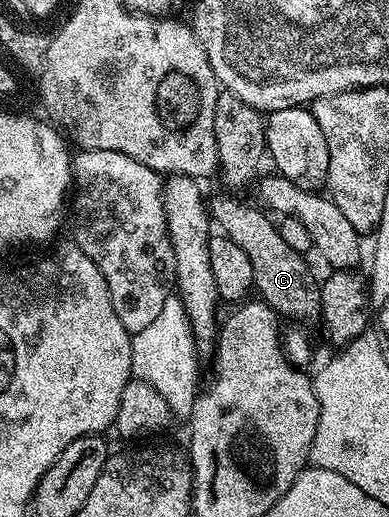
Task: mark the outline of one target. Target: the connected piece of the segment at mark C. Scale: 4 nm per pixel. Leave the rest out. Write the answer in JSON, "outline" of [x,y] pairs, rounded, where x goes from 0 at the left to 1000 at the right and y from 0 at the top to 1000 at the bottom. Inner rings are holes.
{"outline":[[[578,377],[537,389],[537,420],[602,472],[632,487],[653,528],[650,555],[666,565],[661,571],[671,582],[722,613],[815,621],[825,600],[823,553],[779,501],[779,489],[728,464],[712,431],[676,404],[622,391],[604,377]]]}

